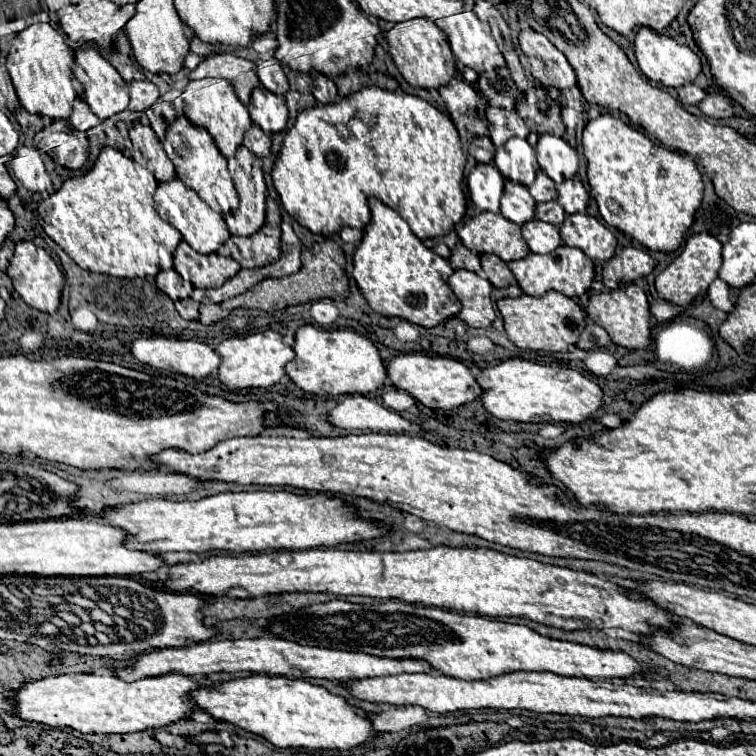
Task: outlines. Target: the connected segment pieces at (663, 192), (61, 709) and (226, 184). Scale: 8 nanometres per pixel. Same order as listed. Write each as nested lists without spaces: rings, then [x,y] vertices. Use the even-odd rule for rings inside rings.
[[[602,114],[602,116],[598,116],[596,120],[590,120],[590,122],[586,124],[586,128],[584,128],[584,138],[582,138],[582,148],[584,148],[584,156],[587,160],[586,173],[590,185],[590,194],[596,198],[598,208],[600,208],[600,216],[604,218],[604,222],[606,222],[608,226],[618,228],[620,232],[632,236],[634,240],[638,240],[638,242],[640,242],[644,248],[648,248],[650,252],[674,252],[674,250],[678,250],[680,244],[684,242],[684,236],[686,236],[688,228],[690,228],[692,222],[694,222],[694,214],[696,214],[696,210],[700,208],[702,194],[704,194],[704,182],[702,182],[702,176],[700,176],[698,168],[696,168],[696,162],[690,160],[690,158],[684,156],[684,154],[678,154],[678,152],[668,150],[668,148],[664,148],[664,146],[660,146],[660,144],[654,144],[642,130],[630,126],[630,124],[624,122],[622,118],[614,118],[612,114]]]
[[[84,672],[26,682],[10,696],[10,700],[14,702],[16,716],[26,722],[40,722],[50,728],[74,728],[84,734],[124,734],[162,728],[170,722],[182,720],[188,710],[196,708],[188,700],[188,690],[200,686],[200,682],[180,674],[140,678],[128,684],[112,674],[98,676]]]
[[[184,116],[176,118],[176,122],[166,132],[164,150],[166,150],[168,158],[172,160],[172,164],[176,168],[176,176],[188,188],[192,188],[214,212],[218,212],[222,216],[228,216],[228,214],[232,214],[236,210],[238,196],[236,196],[236,188],[232,184],[232,178],[228,174],[226,158],[220,154],[220,150],[216,148],[214,140],[212,140],[212,136],[208,134],[206,128],[194,126]]]

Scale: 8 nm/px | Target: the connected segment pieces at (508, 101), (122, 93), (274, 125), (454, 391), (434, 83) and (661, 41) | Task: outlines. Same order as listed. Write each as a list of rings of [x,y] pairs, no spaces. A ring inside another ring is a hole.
[[[496,68],[492,72],[484,72],[480,74],[476,84],[480,94],[486,98],[490,106],[508,108],[508,110],[516,108],[518,96],[516,96],[516,86],[512,82],[508,68]]]
[[[76,50],[76,80],[84,86],[86,102],[98,118],[110,118],[128,106],[128,86],[96,50]]]
[[[258,86],[252,92],[248,110],[250,110],[252,122],[260,126],[266,134],[282,132],[286,128],[286,122],[288,122],[286,102],[262,86]]]
[[[398,354],[386,364],[388,378],[392,384],[404,392],[408,392],[414,400],[424,404],[426,408],[442,408],[450,410],[480,396],[480,386],[474,380],[472,372],[454,358],[444,356],[426,356],[426,354]]]
[[[414,18],[400,22],[386,32],[386,40],[398,72],[412,88],[424,88],[424,90],[440,88],[440,86],[448,86],[452,78],[456,78],[456,60],[450,50],[448,38],[432,20]]]
[[[646,26],[640,28],[638,34],[636,34],[634,54],[636,54],[636,60],[638,60],[642,74],[648,80],[664,84],[668,88],[678,88],[678,86],[690,84],[702,72],[700,58],[688,46],[682,46],[682,44],[674,42],[672,38],[662,36],[662,34],[658,34],[658,32],[654,32],[652,28],[646,28]]]

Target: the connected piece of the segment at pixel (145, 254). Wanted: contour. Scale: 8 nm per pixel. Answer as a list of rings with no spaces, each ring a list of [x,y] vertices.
[[[104,148],[88,174],[68,178],[58,192],[40,202],[40,226],[84,270],[120,278],[156,276],[160,270],[172,268],[172,254],[182,242],[182,234],[172,224],[164,222],[154,208],[156,186],[158,182],[148,168],[126,158],[120,150]]]

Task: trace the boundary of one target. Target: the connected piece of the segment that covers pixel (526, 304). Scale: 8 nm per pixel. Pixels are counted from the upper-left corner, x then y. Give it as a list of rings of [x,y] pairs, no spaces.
[[[546,292],[542,298],[520,296],[520,298],[502,298],[496,302],[508,338],[524,350],[544,350],[544,352],[568,352],[570,346],[578,342],[580,332],[584,330],[586,314],[584,310],[568,296],[560,292]]]

